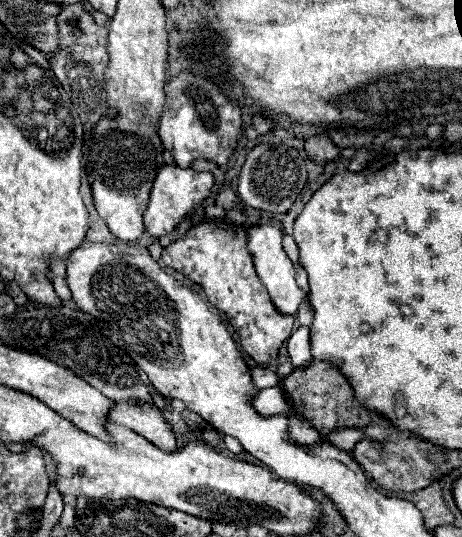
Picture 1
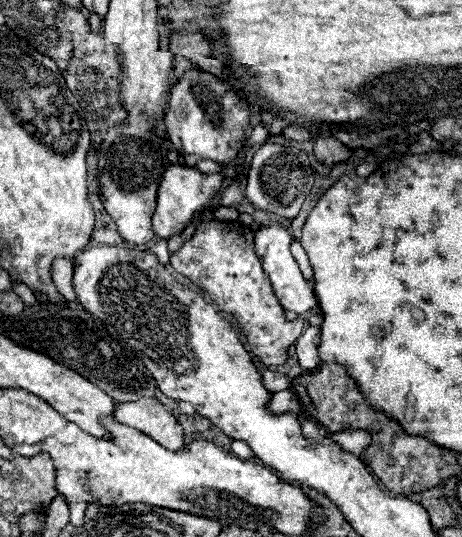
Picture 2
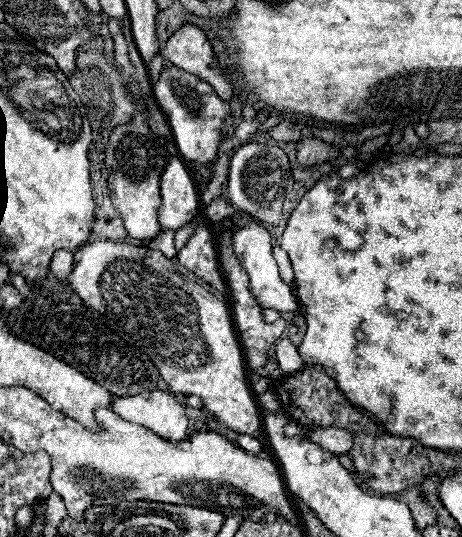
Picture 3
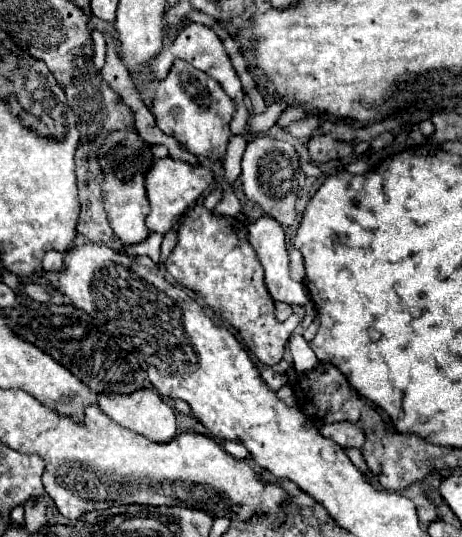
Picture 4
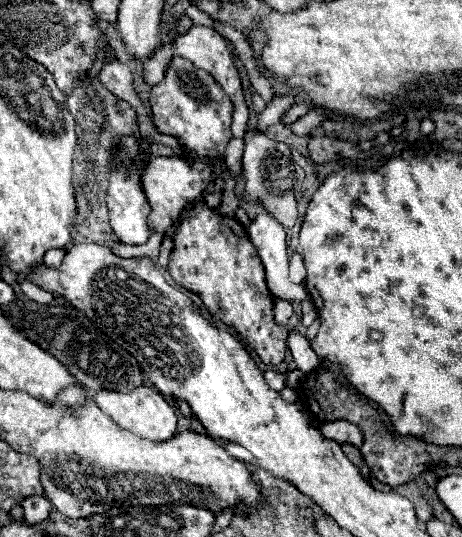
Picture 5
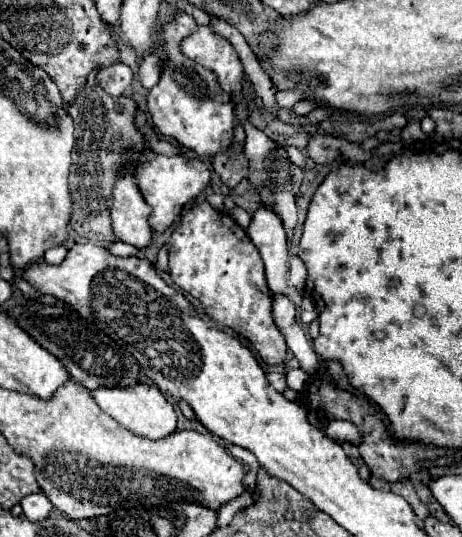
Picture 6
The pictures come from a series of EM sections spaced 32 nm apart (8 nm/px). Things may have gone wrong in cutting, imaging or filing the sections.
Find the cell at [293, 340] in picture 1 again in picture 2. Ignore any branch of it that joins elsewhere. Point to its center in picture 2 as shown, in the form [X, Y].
[307, 353]

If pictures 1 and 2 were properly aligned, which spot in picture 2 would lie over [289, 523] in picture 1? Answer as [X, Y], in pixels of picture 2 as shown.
[297, 526]

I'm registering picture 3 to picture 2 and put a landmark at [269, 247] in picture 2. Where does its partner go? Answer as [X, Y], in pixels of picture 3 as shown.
[247, 248]

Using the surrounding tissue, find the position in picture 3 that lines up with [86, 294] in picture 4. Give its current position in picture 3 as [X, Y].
[95, 291]

